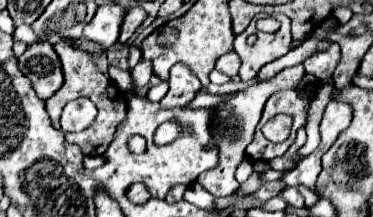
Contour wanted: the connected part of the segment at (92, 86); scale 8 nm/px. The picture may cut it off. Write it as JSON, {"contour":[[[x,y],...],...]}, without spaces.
{"contour":[[[68,42],[54,44],[54,50],[60,56],[60,62],[62,62],[64,84],[60,86],[60,90],[52,98],[46,100],[46,110],[48,110],[50,118],[52,118],[52,126],[56,130],[60,130],[60,114],[62,114],[62,108],[64,108],[64,104],[68,100],[78,98],[78,96],[88,96],[98,106],[98,118],[94,120],[94,124],[90,128],[86,128],[82,132],[74,132],[74,134],[66,132],[64,138],[66,138],[66,142],[80,146],[80,150],[86,156],[100,156],[100,154],[104,154],[106,146],[110,144],[116,126],[126,118],[126,100],[124,100],[122,92],[118,90],[118,86],[98,70],[98,66],[90,60],[90,56],[86,52],[80,52],[80,50],[72,48]]]}

